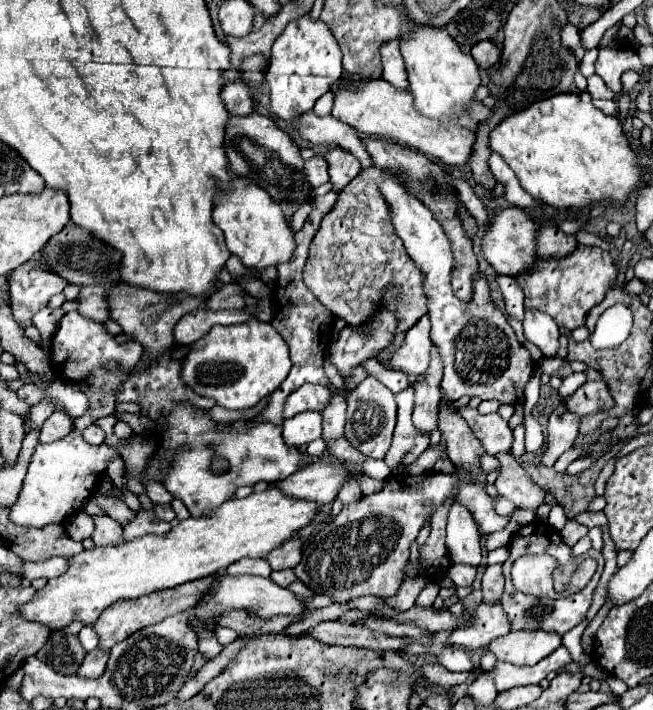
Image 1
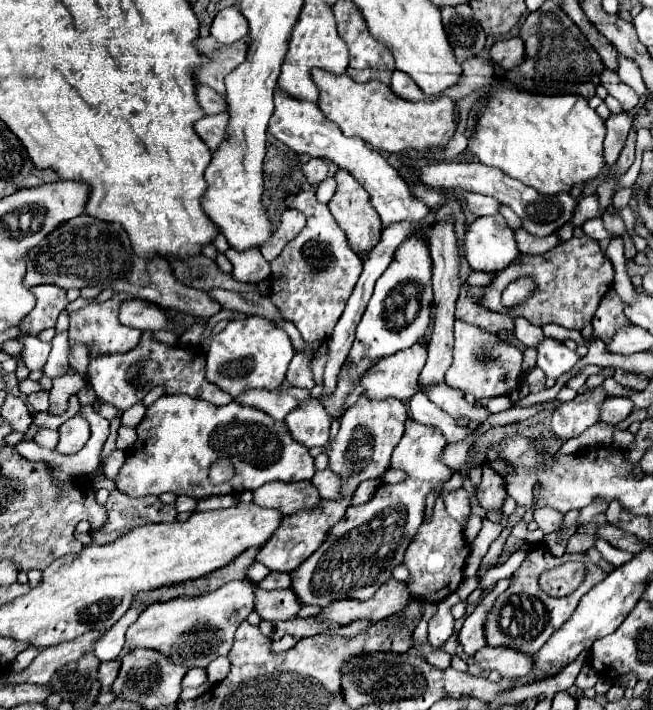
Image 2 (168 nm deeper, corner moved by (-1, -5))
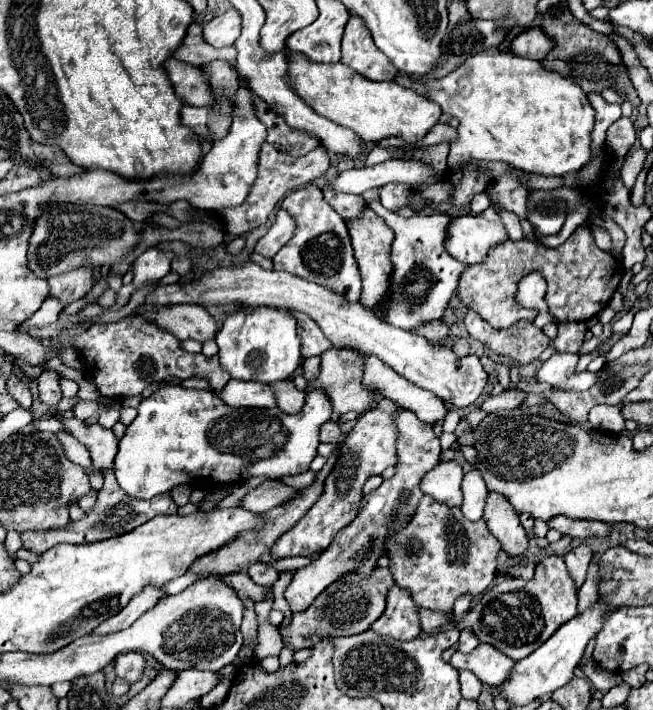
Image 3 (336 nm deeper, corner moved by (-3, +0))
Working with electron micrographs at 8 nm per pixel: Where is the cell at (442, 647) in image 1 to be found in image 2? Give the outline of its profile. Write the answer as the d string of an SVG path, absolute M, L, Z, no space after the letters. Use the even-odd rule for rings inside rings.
M453 593L449 599L441 601L437 605L435 615L429 619L429 643L439 649L451 635L453 635L453 617L451 617L451 607L453 603L459 601L459 595Z

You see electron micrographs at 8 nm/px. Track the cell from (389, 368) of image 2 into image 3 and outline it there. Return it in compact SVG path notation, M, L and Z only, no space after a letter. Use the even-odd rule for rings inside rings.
M331 348L321 356L321 374L315 382L311 382L309 390L325 388L331 402L333 412L365 412L377 396L369 396L365 388L361 388L361 354L349 348Z

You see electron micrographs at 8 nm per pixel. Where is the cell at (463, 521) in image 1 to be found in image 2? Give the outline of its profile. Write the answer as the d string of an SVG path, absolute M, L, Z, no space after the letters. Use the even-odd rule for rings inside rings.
M459 487L459 489L449 491L449 493L441 491L439 497L443 499L447 513L449 513L455 521L459 521L461 525L467 525L467 519L469 519L469 513L471 513L471 511L469 511L469 497L467 497L467 491L465 491L463 487Z

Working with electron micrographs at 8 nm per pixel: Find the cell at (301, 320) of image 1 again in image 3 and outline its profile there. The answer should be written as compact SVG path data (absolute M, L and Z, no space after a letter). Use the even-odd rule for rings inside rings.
M315 184L299 188L283 198L281 208L287 210L297 220L297 232L273 256L273 268L301 276L309 282L321 284L345 296L349 304L357 302L361 294L361 274L353 256L349 232L347 232L345 220L341 220L341 216L323 200L321 190Z

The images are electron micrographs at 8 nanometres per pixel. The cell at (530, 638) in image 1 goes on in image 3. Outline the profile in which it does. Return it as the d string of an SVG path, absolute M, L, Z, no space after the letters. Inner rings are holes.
M479 644L469 654L463 654L457 650L451 656L449 664L457 670L459 668L471 670L481 682L485 682L489 686L497 686L497 684L505 682L515 666L515 662L509 660L509 656L505 656L503 652L497 652L497 648L493 648L489 644Z

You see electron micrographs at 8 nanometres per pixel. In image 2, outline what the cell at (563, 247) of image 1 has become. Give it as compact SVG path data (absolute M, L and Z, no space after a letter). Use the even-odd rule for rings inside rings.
M515 229L515 239L517 239L517 247L521 253L527 255L541 255L547 253L549 249L553 249L559 239L557 235L549 235L549 237L531 237L525 229Z

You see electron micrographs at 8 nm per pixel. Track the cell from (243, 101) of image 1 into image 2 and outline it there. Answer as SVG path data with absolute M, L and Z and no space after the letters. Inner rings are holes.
M197 83L197 101L199 101L201 109L205 111L205 115L215 115L215 113L227 111L225 97L215 93L211 87L201 85L201 83Z

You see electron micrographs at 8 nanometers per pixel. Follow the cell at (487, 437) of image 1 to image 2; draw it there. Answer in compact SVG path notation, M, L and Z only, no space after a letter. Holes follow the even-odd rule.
M439 381L435 385L427 385L427 387L417 383L415 391L425 393L429 397L429 401L439 405L443 411L447 411L455 419L469 417L471 421L477 421L477 419L485 421L491 415L487 409L481 409L481 407L475 407L473 403L467 403L463 397L463 391L449 387L445 381Z

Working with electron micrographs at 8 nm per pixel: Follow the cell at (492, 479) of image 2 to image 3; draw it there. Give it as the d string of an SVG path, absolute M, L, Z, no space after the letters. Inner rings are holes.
M489 492L483 520L487 522L489 532L501 542L503 550L509 552L509 556L521 556L527 546L527 534L525 528L519 522L519 516L513 506L509 506L509 500L503 500L501 494Z

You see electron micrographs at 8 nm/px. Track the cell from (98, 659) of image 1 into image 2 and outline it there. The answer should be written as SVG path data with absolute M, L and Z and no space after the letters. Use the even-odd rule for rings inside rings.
M119 661L101 663L101 667L99 667L99 681L101 681L103 689L107 689L107 687L113 685L113 681L115 681L117 675L119 675L119 667L121 667Z

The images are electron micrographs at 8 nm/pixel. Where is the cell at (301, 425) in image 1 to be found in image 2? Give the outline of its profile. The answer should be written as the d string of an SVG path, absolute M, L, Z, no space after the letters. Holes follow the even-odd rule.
M319 399L297 405L285 417L285 423L291 435L295 437L295 441L307 447L325 447L329 443L331 417Z

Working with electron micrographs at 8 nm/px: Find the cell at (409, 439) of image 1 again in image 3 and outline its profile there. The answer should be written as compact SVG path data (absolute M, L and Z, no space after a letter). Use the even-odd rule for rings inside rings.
M399 412L397 414L397 428L399 428L399 438L397 438L397 472L391 480L385 480L377 490L373 490L371 494L365 494L359 506L359 514L357 518L347 524L333 540L333 544L329 544L329 548L325 548L325 552L321 552L309 566L295 570L291 584L285 590L285 598L291 606L293 612L301 612L305 608L309 608L313 604L313 600L335 580L341 580L341 576L345 574L361 574L365 578L369 578L373 574L373 570L377 568L377 562L381 556L387 554L385 544L389 542L391 534L405 528L405 524L409 524L411 516L417 510L417 504L423 496L419 484L421 478L433 470L439 464L439 454L441 454L441 446L439 446L439 438L433 432L433 426L429 424L421 424L421 420L417 420L417 416L413 412Z

